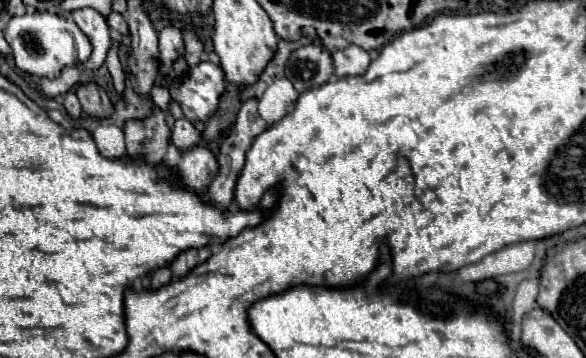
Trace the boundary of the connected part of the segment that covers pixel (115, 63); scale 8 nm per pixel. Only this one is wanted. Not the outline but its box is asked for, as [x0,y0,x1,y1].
[107,36,125,94]

